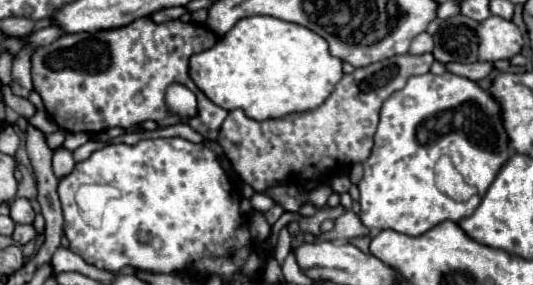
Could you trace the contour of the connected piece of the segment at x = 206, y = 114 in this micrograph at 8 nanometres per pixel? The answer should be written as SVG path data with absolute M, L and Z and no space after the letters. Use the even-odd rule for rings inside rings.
M140 18L132 24L128 24L124 28L116 28L116 30L102 30L102 32L94 32L94 34L88 34L88 32L66 34L66 36L60 36L56 42L38 48L31 58L32 82L34 82L34 90L42 96L46 112L58 124L58 128L64 132L88 132L88 134L94 132L96 134L96 132L104 132L114 126L130 128L130 126L138 124L138 112L140 112L140 118L142 118L140 122L154 120L160 126L188 122L204 138L216 140L218 130L228 112L224 108L216 106L214 102L210 102L204 96L204 92L192 82L190 72L188 72L190 56L204 52L204 50L212 48L214 44L216 44L216 34L202 24L192 26L190 22L182 22L182 20L168 20L162 24L156 24L156 22L152 22L152 18ZM174 82L184 84L198 96L198 116L196 118L182 120L178 116L168 114L164 94L166 94L166 88ZM132 86L142 86L142 94L138 94L136 88L132 88Z

